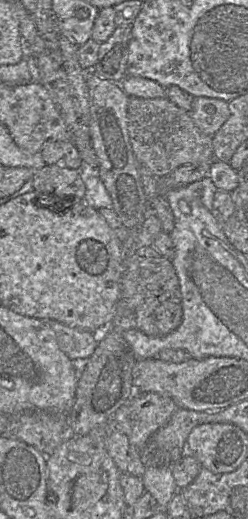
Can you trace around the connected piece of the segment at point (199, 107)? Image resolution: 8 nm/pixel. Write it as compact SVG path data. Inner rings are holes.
M193 97L189 114L198 129L213 136L229 117L228 102L209 97Z

